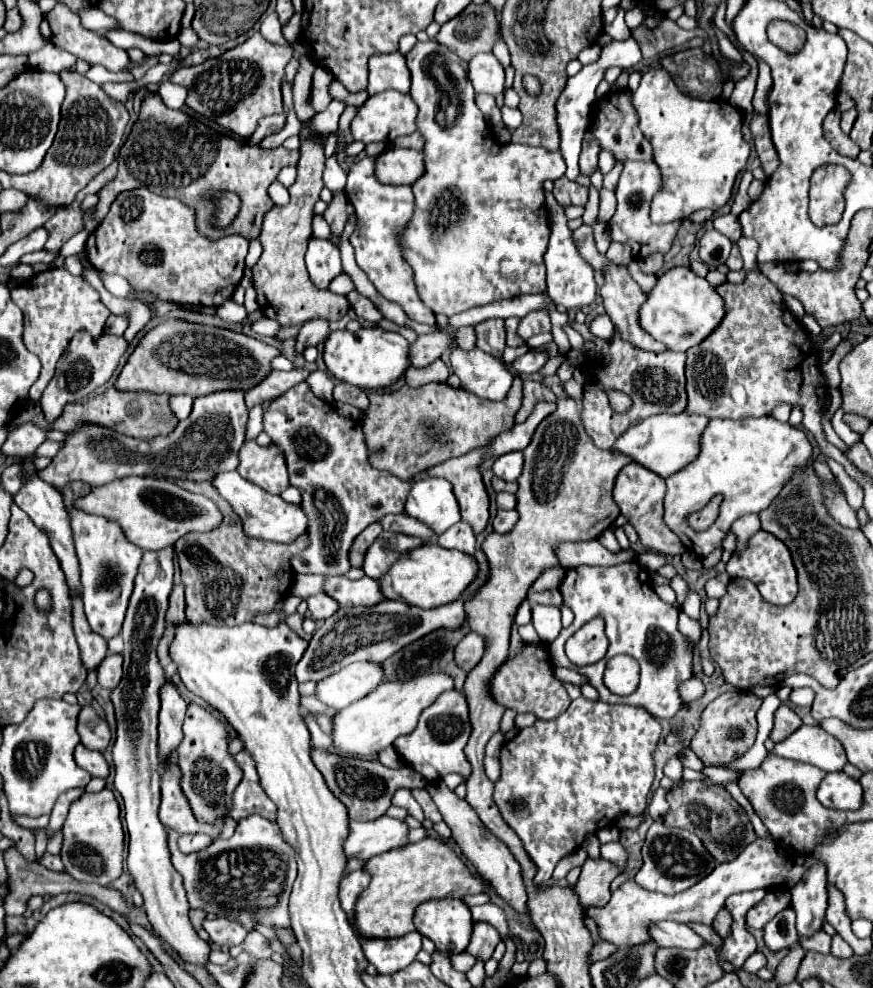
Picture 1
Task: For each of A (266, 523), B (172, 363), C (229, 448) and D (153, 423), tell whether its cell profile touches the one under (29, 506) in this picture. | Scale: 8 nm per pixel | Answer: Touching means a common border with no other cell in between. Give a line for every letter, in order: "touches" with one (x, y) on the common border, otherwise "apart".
A: apart
B: apart
C: touches (46, 481)
D: apart

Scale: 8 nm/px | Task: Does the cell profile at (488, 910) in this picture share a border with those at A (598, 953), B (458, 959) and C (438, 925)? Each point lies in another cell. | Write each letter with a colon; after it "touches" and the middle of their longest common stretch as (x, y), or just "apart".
A: apart
B: apart
C: touches (471, 914)

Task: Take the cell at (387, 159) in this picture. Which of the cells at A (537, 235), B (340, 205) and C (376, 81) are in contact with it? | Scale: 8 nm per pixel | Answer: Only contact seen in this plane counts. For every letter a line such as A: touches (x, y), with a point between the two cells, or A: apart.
A: touches (425, 167)
B: apart
C: apart

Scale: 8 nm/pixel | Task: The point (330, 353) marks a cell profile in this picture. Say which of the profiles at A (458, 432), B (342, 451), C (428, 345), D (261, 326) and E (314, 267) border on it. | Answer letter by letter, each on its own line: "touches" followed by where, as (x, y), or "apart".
A: touches (378, 390)
B: apart
C: touches (409, 355)
D: apart
E: apart

